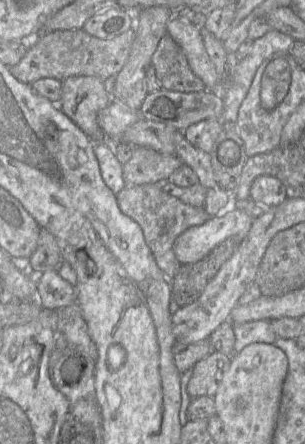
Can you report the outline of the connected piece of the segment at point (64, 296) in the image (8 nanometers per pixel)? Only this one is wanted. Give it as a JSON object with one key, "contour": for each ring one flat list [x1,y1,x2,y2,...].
{"contour":[[57,270,37,275,38,302,43,308,56,310,76,302,76,289,63,279]]}

